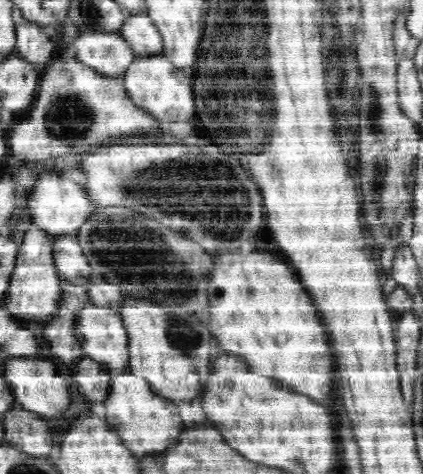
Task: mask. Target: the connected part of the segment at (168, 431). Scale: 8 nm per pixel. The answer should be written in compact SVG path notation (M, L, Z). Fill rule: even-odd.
M129 370L116 374L111 379L110 395L104 400L106 421L108 425L112 425L112 429L118 429L116 433L124 439L128 447L132 447L134 455L160 453L172 447L178 435L184 431L185 423L180 417L182 412L177 404L148 393L148 383L145 379L135 376Z

